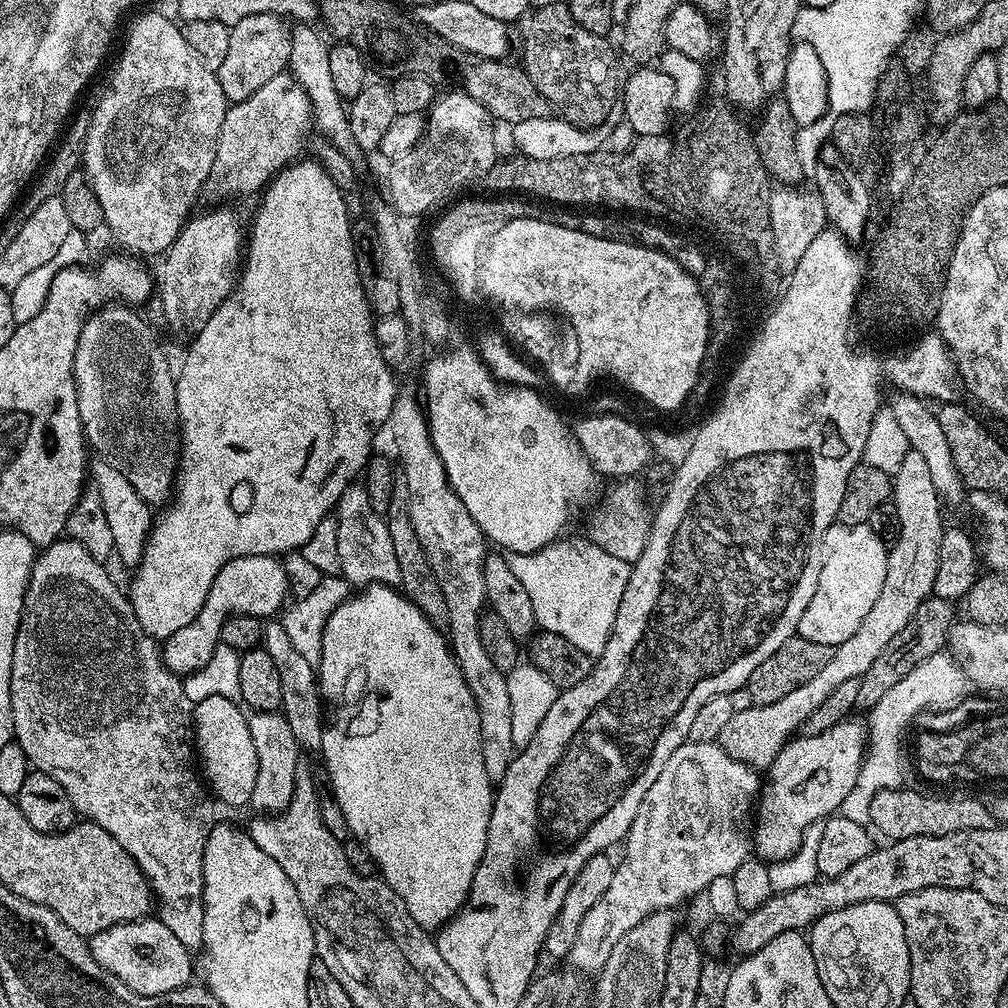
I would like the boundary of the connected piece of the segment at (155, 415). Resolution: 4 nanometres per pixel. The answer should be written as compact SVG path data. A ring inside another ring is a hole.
M109 302L97 308L82 326L82 334L78 334L72 373L78 390L78 412L87 447L99 459L110 462L110 466L114 466L114 470L118 470L126 482L138 490L145 503L164 506L173 495L182 455L176 376L160 349L155 330L136 312L139 311L135 307L124 302Z

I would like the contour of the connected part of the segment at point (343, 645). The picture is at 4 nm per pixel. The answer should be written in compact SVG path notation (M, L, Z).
M369 584L361 587L359 591L341 602L330 614L330 618L324 624L324 632L320 636L320 663L318 665L318 683L320 685L320 695L326 705L326 723L322 742L319 751L324 752L324 764L328 767L328 780L332 783L331 795L334 797L336 805L342 810L342 814L348 823L348 831L362 847L368 851L368 856L380 867L379 875L388 885L404 899L404 905L408 913L426 930L439 930L464 907L470 886L474 882L474 870L478 870L478 862L482 862L482 854L486 850L486 834L490 826L490 814L492 813L492 802L494 799L494 782L486 774L486 766L482 763L482 730L478 730L478 706L474 706L474 694L470 694L470 686L466 686L466 678L462 678L462 670L458 666L456 657L452 654L451 643L446 639L445 633L441 629L433 626L422 614L422 610L404 595L403 591L386 584Z

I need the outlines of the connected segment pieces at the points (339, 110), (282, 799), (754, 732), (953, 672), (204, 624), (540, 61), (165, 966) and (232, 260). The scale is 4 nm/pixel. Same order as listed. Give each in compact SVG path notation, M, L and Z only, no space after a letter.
M312 26L293 27L290 35L292 41L290 42L287 71L292 73L292 77L300 83L302 90L306 90L306 94L310 98L315 127L317 129L320 127L320 132L324 135L322 137L327 143L336 147L338 151L344 152L348 157L355 157L358 149L350 134L346 101L343 96L338 94L338 90L334 90L334 81L330 75L329 45L324 44L323 38L312 29Z
M283 711L252 712L248 716L250 734L254 738L254 754L258 754L258 778L254 781L251 807L260 814L284 812L294 798L296 767L302 749L296 743L290 722L286 722Z
M910 450L906 458L902 458L902 466L898 466L892 476L891 503L898 510L900 533L888 553L886 582L882 582L882 591L878 593L870 614L862 618L862 626L858 626L858 630L854 630L853 636L846 638L846 642L833 647L830 662L810 682L783 695L778 702L771 702L770 705L753 704L751 708L738 710L722 729L718 741L720 747L751 768L771 768L774 758L778 758L789 740L799 733L802 722L806 722L806 718L810 718L810 714L814 714L814 710L818 710L818 706L822 706L826 697L842 686L842 682L859 680L864 676L878 659L878 654L890 646L890 638L894 638L894 634L898 634L898 630L902 630L902 626L914 618L914 610L918 610L918 606L922 606L922 602L932 595L934 574L938 574L938 546L942 546L946 521L940 513L940 495L938 490L934 490L934 481L930 478L930 469L922 459L922 454Z
M941 650L926 662L918 662L902 682L893 686L870 710L866 727L868 729L868 747L864 753L864 765L860 767L858 782L854 782L854 790L846 794L846 802L842 802L840 812L850 822L867 825L870 821L870 802L874 794L882 790L899 788L905 783L904 764L900 761L900 739L904 736L904 727L915 721L920 713L930 707L944 706L944 700L959 703L959 698L950 698L948 686L952 682L970 682L963 667L955 656Z
M243 556L226 562L226 566L218 570L206 594L206 602L202 602L202 610L195 612L194 622L190 622L190 626L182 626L182 630L170 634L170 638L163 641L164 665L181 678L193 676L206 666L206 662L210 662L210 658L214 658L214 650L221 647L222 622L226 622L229 616L275 617L272 615L276 611L277 615L285 607L289 594L288 572L277 557Z
M564 2L536 8L527 20L522 67L543 98L549 100L553 113L584 129L602 123L618 104L617 49L613 45L612 49L605 37L578 26Z
M158 918L128 920L110 930L102 930L90 938L94 958L110 970L130 990L143 996L157 996L175 988L184 988L193 979L193 953Z
M212 206L201 216L193 215L185 223L178 238L163 253L164 265L158 272L158 296L164 320L176 336L197 336L210 322L210 314L222 306L234 287L234 269L242 260L242 228L240 220L224 206Z

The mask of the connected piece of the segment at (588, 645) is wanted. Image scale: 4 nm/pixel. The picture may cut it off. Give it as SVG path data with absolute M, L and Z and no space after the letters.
M561 538L536 552L511 553L507 561L526 594L530 594L537 625L545 632L562 634L566 642L595 658L606 650L632 565L614 558L614 554L606 554L587 538L568 539Z

